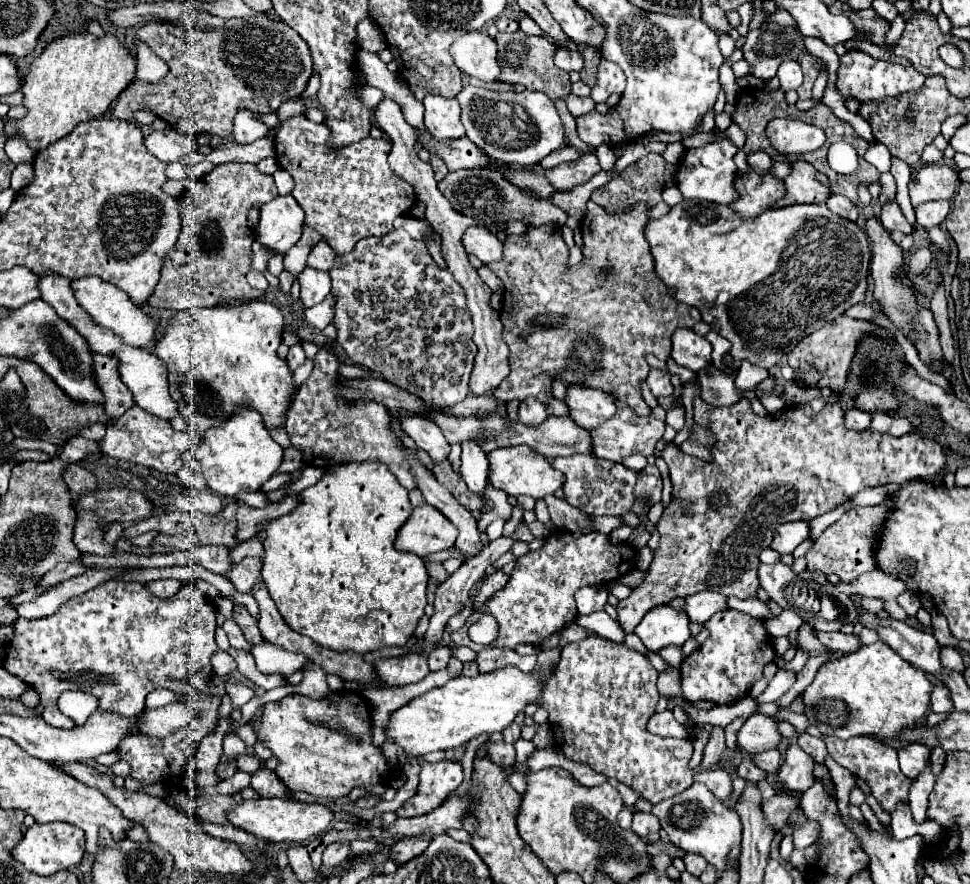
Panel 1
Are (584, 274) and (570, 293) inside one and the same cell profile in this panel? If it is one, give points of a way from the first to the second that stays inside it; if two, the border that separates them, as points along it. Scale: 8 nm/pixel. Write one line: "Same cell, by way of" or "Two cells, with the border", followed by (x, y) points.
Same cell, by way of (578, 294)

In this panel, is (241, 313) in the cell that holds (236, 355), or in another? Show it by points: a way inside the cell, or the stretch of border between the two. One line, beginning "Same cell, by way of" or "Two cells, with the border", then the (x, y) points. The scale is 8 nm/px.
Same cell, by way of (233, 316)

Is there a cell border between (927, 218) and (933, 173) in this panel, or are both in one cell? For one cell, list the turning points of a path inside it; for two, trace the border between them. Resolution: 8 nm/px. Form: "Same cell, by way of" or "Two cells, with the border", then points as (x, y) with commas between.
Two cells, with the border (915, 209), (920, 204), (925, 204), (928, 202), (938, 200), (950, 201)

